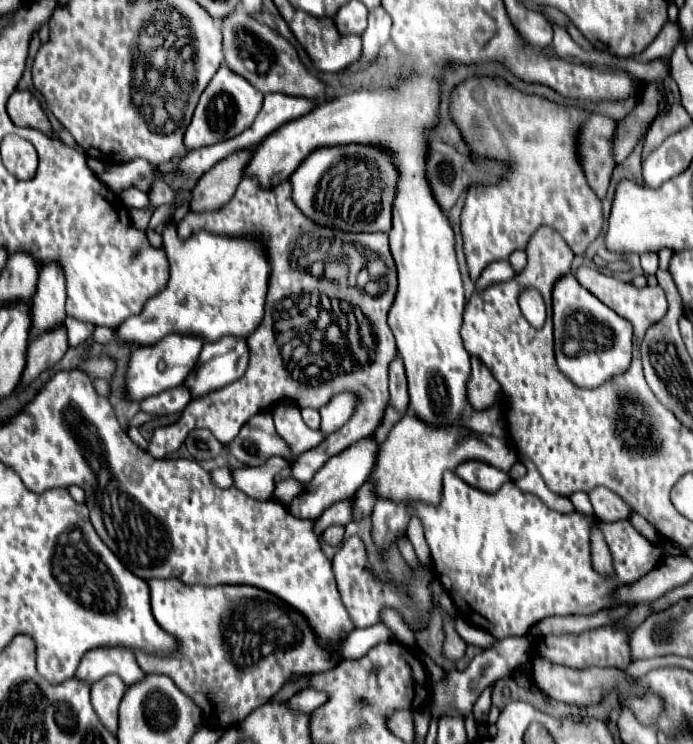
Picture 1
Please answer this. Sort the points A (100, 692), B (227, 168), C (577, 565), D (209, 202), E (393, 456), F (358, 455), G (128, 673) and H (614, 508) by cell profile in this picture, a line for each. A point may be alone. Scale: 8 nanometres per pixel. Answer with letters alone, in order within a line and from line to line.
A
B D
C
E
F
G
H

